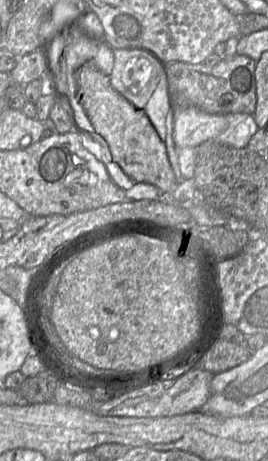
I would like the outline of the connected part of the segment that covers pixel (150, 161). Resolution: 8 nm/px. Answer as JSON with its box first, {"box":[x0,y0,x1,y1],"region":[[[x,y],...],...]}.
{"box":[48,37,179,193],"region":[[[69,37],[63,44],[63,38],[58,38],[53,49],[59,47],[58,59],[52,55],[48,62],[56,88],[56,95],[68,98],[73,110],[75,130],[98,133],[107,142],[114,162],[120,165],[128,177],[136,183],[148,183],[156,186],[164,193],[172,193],[179,182],[169,162],[165,142],[159,137],[151,121],[143,111],[137,109],[123,95],[118,93],[110,84],[109,75],[114,67],[114,52],[105,40],[91,40],[85,37]]]}

